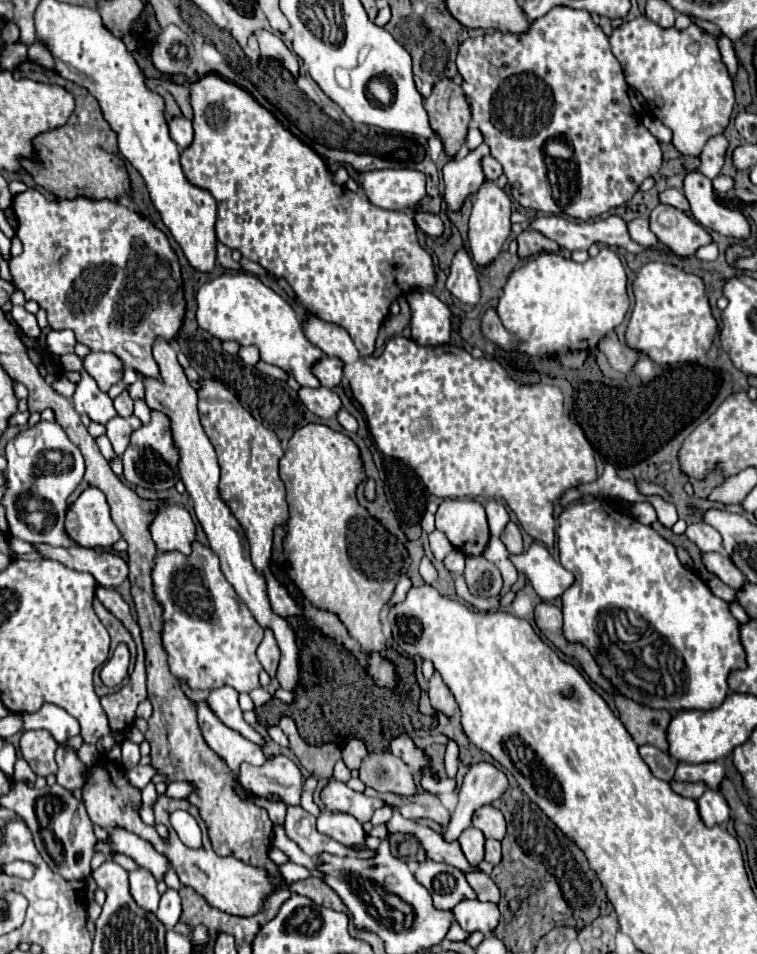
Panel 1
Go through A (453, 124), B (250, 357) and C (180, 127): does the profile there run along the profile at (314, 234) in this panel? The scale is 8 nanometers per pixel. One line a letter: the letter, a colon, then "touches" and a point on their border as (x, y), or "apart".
A: apart
B: apart
C: touches (192, 136)

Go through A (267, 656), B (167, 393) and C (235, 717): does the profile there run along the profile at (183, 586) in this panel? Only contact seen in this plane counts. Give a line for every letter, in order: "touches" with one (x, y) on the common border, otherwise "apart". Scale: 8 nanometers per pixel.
A: touches (256, 650)
B: touches (234, 588)
C: touches (226, 685)

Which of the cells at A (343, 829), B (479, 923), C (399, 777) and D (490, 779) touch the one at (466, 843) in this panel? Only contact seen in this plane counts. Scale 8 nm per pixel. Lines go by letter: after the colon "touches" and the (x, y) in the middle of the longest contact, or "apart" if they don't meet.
A: apart
B: apart
C: apart
D: touches (463, 831)

